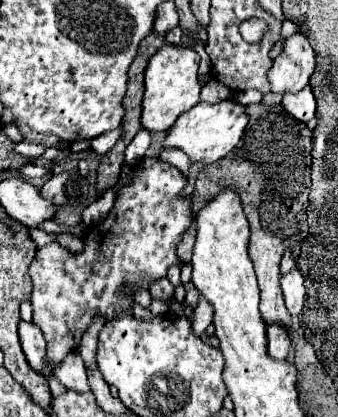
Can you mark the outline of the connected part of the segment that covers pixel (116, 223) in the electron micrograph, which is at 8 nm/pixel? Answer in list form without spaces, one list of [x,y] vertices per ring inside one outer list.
[[[144,158],[132,170],[132,182],[126,184],[110,214],[100,222],[86,230],[82,242],[84,250],[80,254],[72,254],[62,248],[58,242],[52,242],[40,248],[30,264],[30,276],[34,282],[32,290],[32,308],[34,308],[34,324],[42,328],[44,338],[48,342],[48,362],[58,366],[64,362],[66,354],[80,346],[82,334],[88,330],[96,316],[102,316],[104,322],[112,322],[124,316],[132,316],[132,306],[136,304],[134,294],[126,294],[126,286],[140,286],[150,290],[150,284],[166,278],[170,266],[184,266],[178,258],[176,248],[184,236],[184,232],[192,226],[192,196],[182,196],[182,190],[188,186],[188,178],[172,164],[160,158]]]

